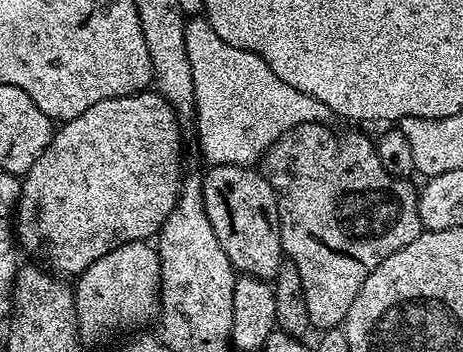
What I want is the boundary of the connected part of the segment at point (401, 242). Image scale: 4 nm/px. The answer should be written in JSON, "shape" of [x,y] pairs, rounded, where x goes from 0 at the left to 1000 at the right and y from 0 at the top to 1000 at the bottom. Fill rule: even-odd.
{"shape":[[[711,349],[639,358],[616,375],[566,440],[562,457],[562,486],[575,520],[587,526],[600,551],[600,628],[605,631],[609,713],[616,736],[635,750],[639,767],[648,767],[648,801],[657,801],[657,858],[665,858],[665,903],[672,923],[680,935],[687,932],[687,938],[732,929],[745,912],[752,881],[760,881],[760,858],[769,858],[769,835],[778,835],[795,778],[803,778],[803,767],[812,767],[812,756],[821,756],[821,744],[829,744],[829,733],[838,733],[855,710],[881,699],[881,688],[890,688],[890,676],[898,676],[916,656],[903,605],[903,545],[898,534],[886,526],[888,514],[883,509],[838,494],[838,483],[829,483],[829,472],[821,472],[810,401],[806,395],[797,398],[782,375],[728,375],[726,366],[713,361]]]}

